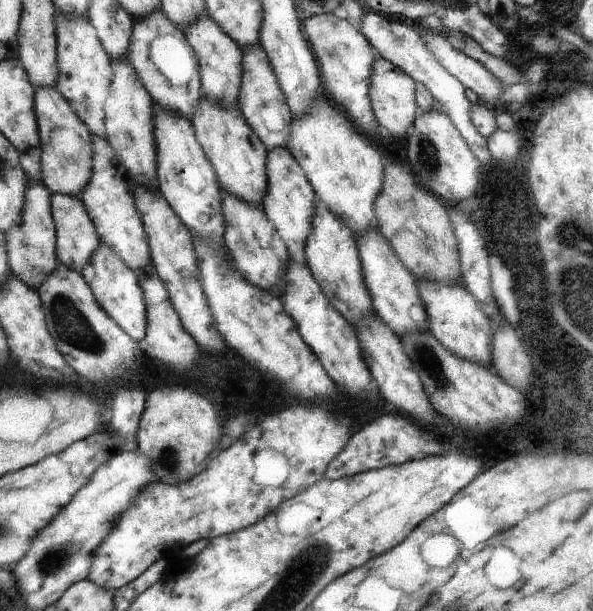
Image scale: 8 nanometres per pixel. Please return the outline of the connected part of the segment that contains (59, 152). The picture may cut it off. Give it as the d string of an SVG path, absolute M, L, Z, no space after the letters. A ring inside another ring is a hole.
M56 87L37 88L37 115L44 145L42 179L54 193L80 197L94 176L95 138L89 124ZM75 147L77 152L73 152Z

